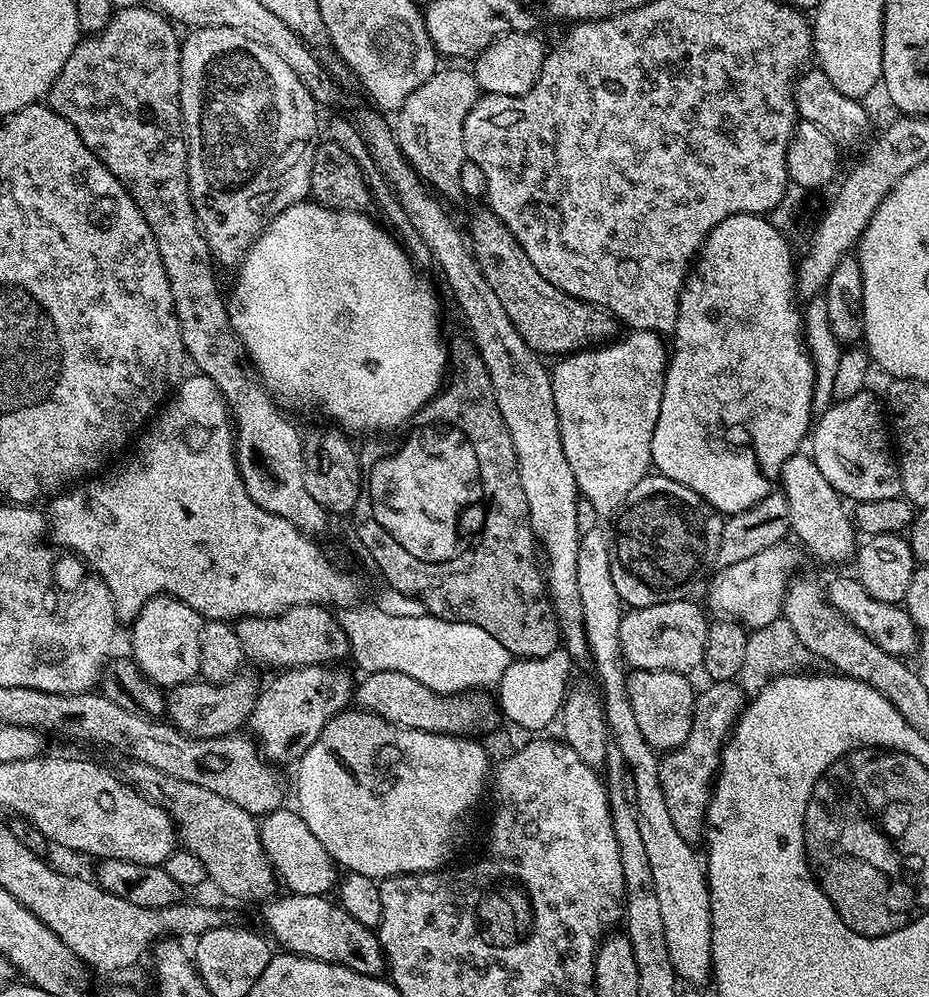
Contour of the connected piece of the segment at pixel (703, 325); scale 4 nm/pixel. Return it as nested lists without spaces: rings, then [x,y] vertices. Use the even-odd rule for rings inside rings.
[[[730,214],[730,218],[722,218],[722,222],[718,222],[718,226],[714,226],[714,230],[706,238],[704,247],[700,249],[699,257],[686,278],[678,302],[676,325],[670,333],[671,352],[668,368],[664,371],[662,406],[658,410],[658,422],[654,426],[652,462],[659,475],[674,478],[674,482],[682,482],[682,486],[694,490],[694,494],[698,494],[711,508],[721,514],[750,510],[750,506],[762,502],[762,498],[769,496],[777,487],[782,466],[801,451],[800,443],[803,440],[805,443],[814,424],[812,395],[815,386],[815,366],[812,365],[811,354],[805,344],[802,308],[800,304],[796,305],[797,261],[794,258],[792,260],[792,248],[784,235],[781,229],[771,224],[767,215]]]

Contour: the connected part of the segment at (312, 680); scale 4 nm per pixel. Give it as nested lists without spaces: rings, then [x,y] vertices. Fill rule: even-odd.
[[[330,664],[290,668],[273,676],[265,688],[259,689],[247,727],[252,728],[251,735],[265,760],[277,766],[291,765],[318,742],[324,727],[353,703],[354,679],[344,666]]]

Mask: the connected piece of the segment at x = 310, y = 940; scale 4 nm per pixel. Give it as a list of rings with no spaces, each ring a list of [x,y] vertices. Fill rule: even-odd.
[[[280,894],[275,898],[269,899],[263,905],[263,908],[265,907],[264,924],[268,927],[269,932],[267,932],[267,935],[277,945],[280,943],[279,947],[283,951],[293,952],[295,956],[309,956],[327,964],[346,966],[358,974],[383,977],[386,972],[386,965],[379,935],[373,929],[362,926],[362,922],[358,922],[358,918],[350,918],[350,914],[346,914],[346,910],[341,908],[335,899],[328,899],[332,898],[329,898],[327,895],[297,896],[295,894]]]

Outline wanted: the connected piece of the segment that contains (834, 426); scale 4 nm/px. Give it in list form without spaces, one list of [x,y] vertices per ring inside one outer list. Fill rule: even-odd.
[[[872,390],[854,394],[854,398],[837,400],[819,413],[810,432],[810,444],[811,440],[810,455],[836,492],[856,492],[857,501],[901,495],[900,466],[886,423],[886,408],[881,397],[879,400]]]

